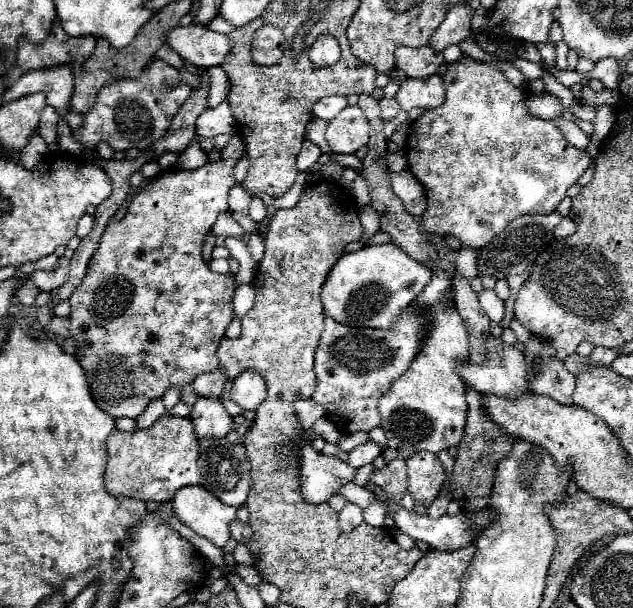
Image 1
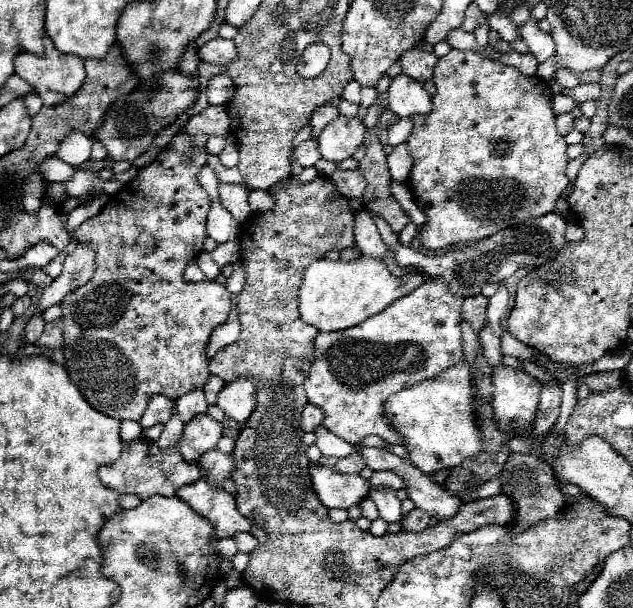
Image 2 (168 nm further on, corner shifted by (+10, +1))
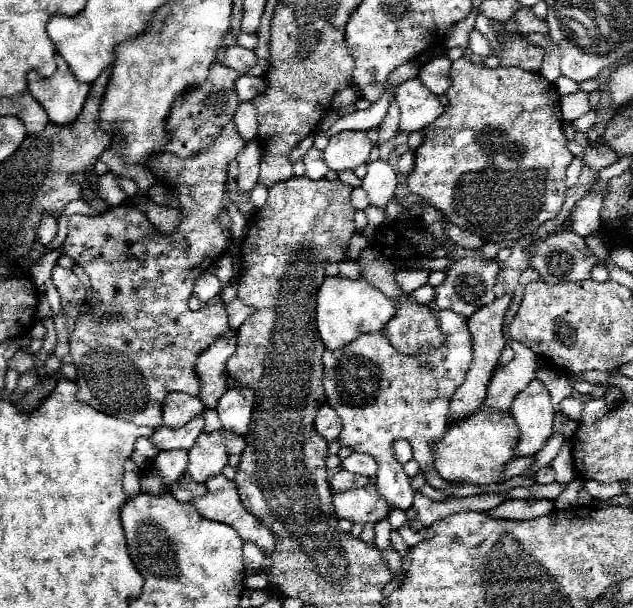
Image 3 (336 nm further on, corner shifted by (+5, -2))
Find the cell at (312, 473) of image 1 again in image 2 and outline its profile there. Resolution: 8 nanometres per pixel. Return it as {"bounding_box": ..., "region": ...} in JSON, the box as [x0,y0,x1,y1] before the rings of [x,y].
{"bounding_box":[312,465,370,509],"region":[[[312,465],[312,483],[316,495],[328,509],[350,509],[352,505],[360,505],[370,493],[370,483],[364,477],[346,477],[322,465]]]}

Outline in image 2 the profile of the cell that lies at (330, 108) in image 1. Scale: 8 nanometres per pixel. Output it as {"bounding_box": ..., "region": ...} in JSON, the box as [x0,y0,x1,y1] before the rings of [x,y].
{"bounding_box":[310,105,340,139],"region":[[[322,105],[322,107],[318,107],[316,111],[314,111],[314,115],[312,115],[312,119],[310,119],[310,123],[312,123],[312,137],[316,139],[320,133],[322,133],[322,129],[330,123],[330,121],[334,121],[336,117],[338,117],[340,113],[338,113],[338,109],[336,107],[332,107],[332,105]]]}

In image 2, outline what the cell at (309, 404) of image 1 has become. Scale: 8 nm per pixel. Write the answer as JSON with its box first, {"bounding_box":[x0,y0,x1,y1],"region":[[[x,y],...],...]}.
{"bounding_box":[302,405,324,431],"region":[[[306,405],[302,411],[302,427],[304,431],[316,431],[324,421],[324,413],[322,409],[318,409],[316,405]]]}

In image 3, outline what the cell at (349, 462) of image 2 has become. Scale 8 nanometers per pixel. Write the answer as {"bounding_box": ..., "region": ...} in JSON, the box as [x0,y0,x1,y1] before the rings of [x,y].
{"bounding_box":[331,470,369,492],"region":[[[339,470],[333,474],[331,478],[331,488],[335,492],[343,492],[343,490],[349,490],[349,488],[359,488],[359,486],[365,486],[369,484],[369,478],[367,476],[355,476],[353,472],[347,472],[347,470]]]}

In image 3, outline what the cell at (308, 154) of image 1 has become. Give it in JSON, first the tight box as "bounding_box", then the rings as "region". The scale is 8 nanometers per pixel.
{"bounding_box":[303,148,327,180],"region":[[[309,148],[307,152],[305,152],[305,156],[303,156],[303,162],[305,162],[305,168],[307,168],[307,172],[305,172],[305,176],[307,178],[311,178],[311,180],[319,180],[319,178],[325,178],[325,174],[327,174],[327,164],[325,164],[325,160],[323,160],[323,152],[319,150],[319,148]]]}

